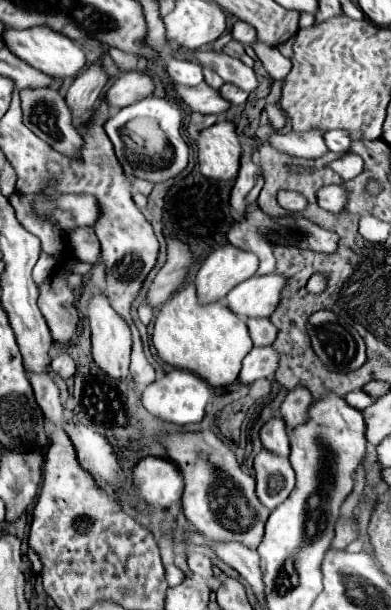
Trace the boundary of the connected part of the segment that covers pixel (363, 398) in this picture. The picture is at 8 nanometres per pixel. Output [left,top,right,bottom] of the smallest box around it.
[345,389,375,411]

